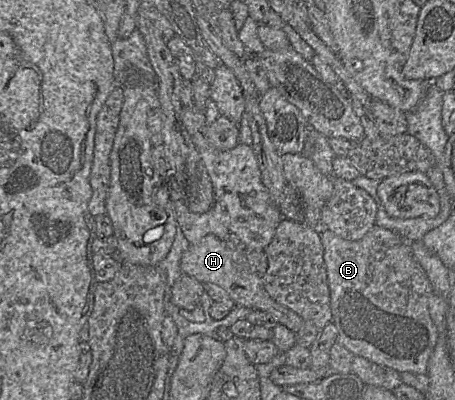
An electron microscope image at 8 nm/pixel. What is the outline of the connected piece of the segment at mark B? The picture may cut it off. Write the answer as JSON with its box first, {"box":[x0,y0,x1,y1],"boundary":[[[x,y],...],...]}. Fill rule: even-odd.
{"box":[319,225,439,374],"boundary":[[[377,225],[356,241],[344,240],[323,226],[319,228],[319,233],[330,292],[331,322],[337,329],[336,342],[353,356],[363,357],[398,373],[426,374],[439,330],[429,312],[433,288],[415,260],[410,244],[397,233]]]}

